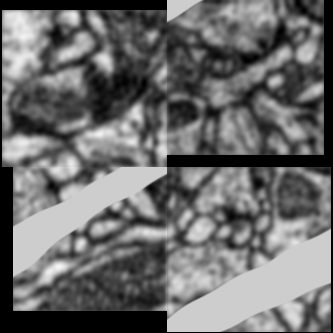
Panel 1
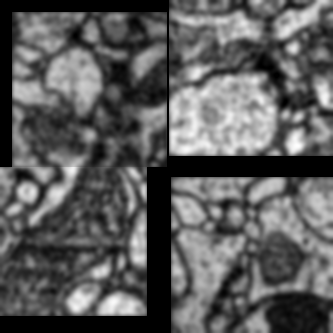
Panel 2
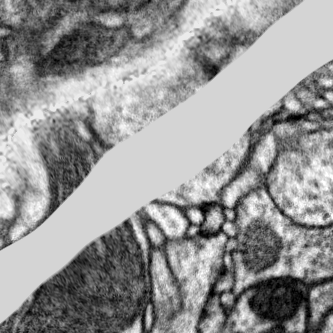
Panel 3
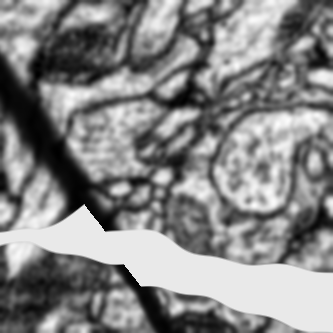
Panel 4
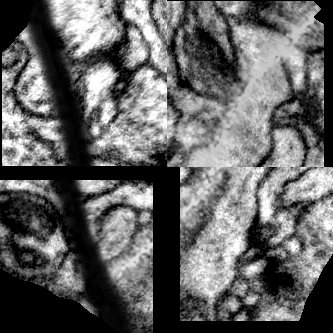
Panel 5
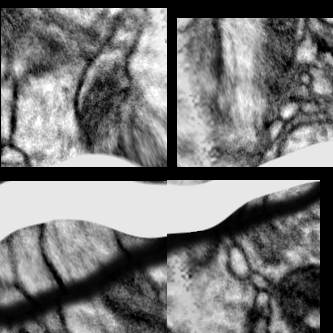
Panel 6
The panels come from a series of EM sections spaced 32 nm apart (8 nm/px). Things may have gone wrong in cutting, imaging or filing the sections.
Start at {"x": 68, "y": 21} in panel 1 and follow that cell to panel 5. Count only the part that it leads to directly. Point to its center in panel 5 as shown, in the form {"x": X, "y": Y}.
{"x": 248, "y": 270}

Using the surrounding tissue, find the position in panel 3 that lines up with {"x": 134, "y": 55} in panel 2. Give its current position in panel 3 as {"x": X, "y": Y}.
{"x": 36, "y": 32}

